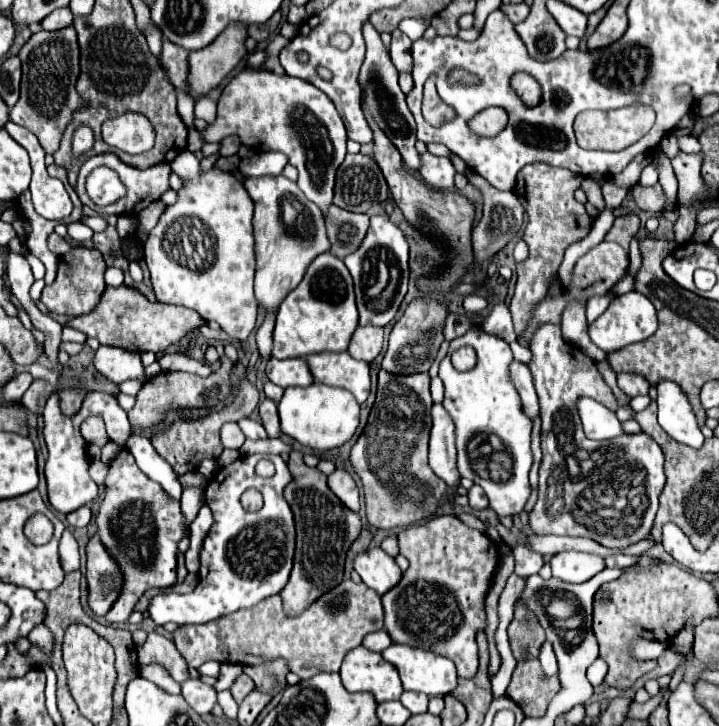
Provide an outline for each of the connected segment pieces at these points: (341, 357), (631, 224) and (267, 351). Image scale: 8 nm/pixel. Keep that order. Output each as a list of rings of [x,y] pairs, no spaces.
[[[315,353],[305,359],[315,381],[343,387],[353,393],[357,403],[369,397],[369,363],[353,359],[349,353]]]
[[[623,215],[617,217],[613,227],[609,229],[609,233],[605,235],[605,241],[615,241],[619,245],[623,245],[625,249],[629,249],[629,241],[631,237],[637,233],[640,228],[640,219],[637,215]]]
[[[275,315],[265,317],[263,325],[257,329],[257,345],[259,345],[259,353],[263,357],[271,355],[271,335],[273,335],[273,323],[275,323]]]

